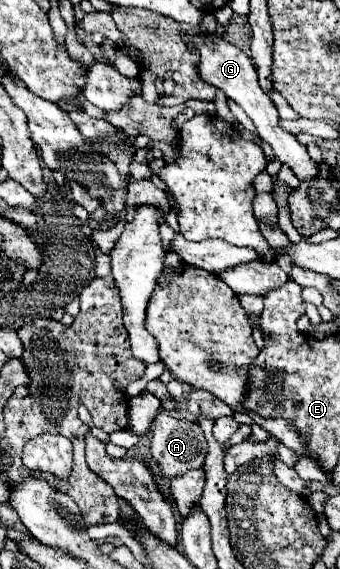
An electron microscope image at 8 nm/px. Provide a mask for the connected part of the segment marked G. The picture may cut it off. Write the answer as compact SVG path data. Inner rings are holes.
M189 34L189 38L185 38L189 42L189 48L199 52L199 62L197 62L197 72L201 74L203 82L207 82L209 86L215 86L219 90L223 90L227 94L227 98L235 100L245 112L247 116L255 122L259 136L273 148L277 160L285 166L289 166L293 170L293 174L301 180L301 182L313 182L319 176L319 168L317 164L309 158L305 146L287 130L283 130L279 126L279 114L275 104L271 102L271 98L261 90L259 80L257 80L257 72L253 66L253 60L237 46L225 42L221 36L213 38L213 44L205 44L205 38L201 34Z

